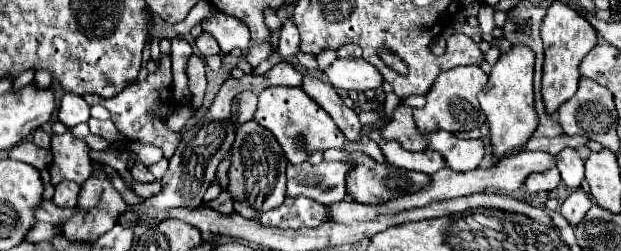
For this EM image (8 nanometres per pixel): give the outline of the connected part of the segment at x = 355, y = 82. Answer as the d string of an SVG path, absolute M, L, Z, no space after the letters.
M336 58L334 64L324 72L328 82L340 90L354 90L354 92L374 92L380 90L384 84L384 76L378 72L376 66L362 58Z

